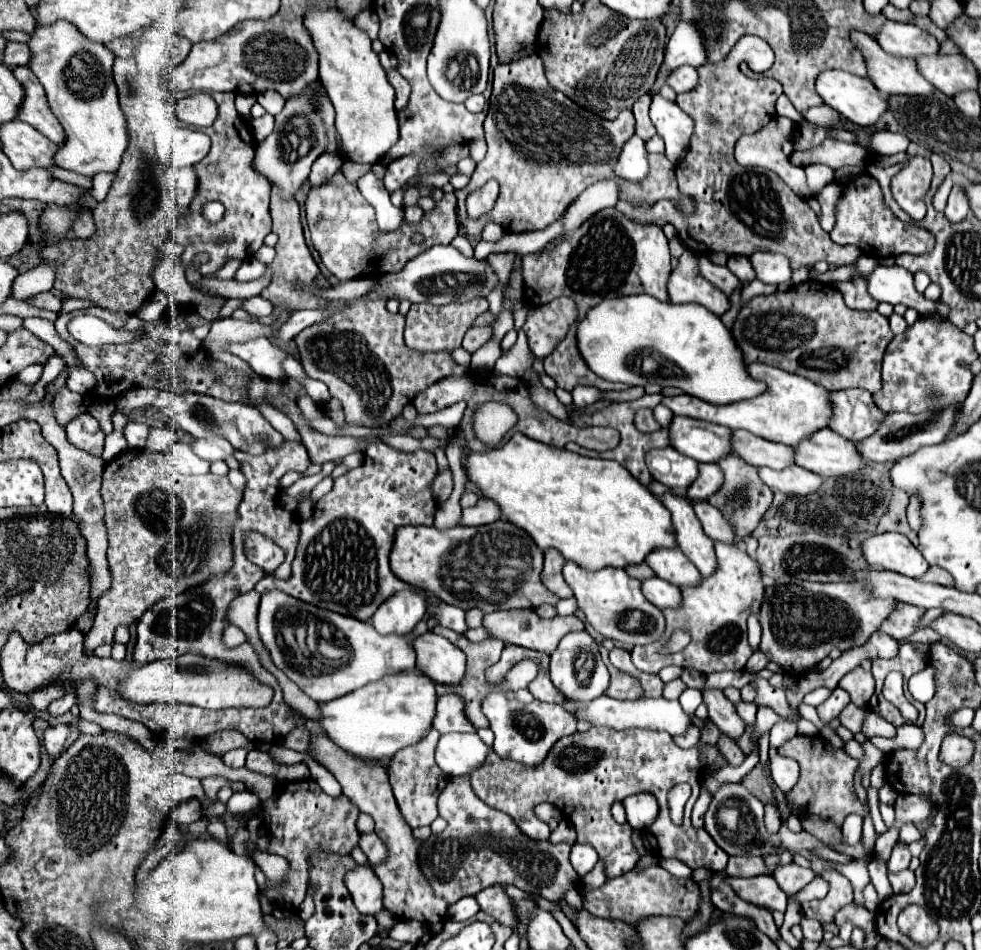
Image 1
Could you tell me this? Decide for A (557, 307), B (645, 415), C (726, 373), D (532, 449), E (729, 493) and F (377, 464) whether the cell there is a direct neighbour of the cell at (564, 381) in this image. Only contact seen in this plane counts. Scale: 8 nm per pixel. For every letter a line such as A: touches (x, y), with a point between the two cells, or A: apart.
A: touches (559, 342)
B: apart
C: touches (588, 365)
D: apart
E: apart
F: apart

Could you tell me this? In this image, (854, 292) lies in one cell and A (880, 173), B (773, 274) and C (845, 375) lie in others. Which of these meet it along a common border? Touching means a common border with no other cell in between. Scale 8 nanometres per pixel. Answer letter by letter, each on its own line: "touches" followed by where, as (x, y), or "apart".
A: apart
B: apart
C: touches (846, 303)

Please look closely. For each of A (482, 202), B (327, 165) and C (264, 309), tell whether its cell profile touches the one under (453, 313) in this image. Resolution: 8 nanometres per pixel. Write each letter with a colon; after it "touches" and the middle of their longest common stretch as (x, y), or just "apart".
A: apart
B: apart
C: apart

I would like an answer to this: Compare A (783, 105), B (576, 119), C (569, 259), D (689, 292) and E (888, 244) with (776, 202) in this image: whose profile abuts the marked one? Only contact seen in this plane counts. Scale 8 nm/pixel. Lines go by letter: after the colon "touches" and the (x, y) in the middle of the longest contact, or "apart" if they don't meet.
A: touches (775, 104)
B: touches (667, 199)
C: touches (635, 220)
D: touches (692, 251)
E: touches (844, 244)

